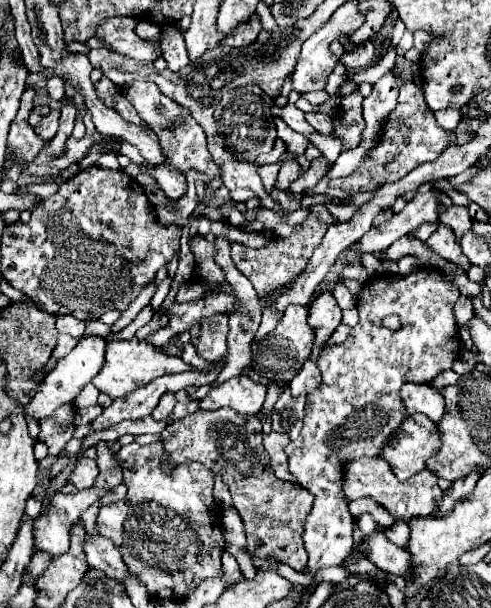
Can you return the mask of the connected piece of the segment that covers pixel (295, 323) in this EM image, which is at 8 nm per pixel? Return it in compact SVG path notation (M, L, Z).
M288 306L284 310L284 318L278 322L278 326L258 342L252 342L252 368L270 380L282 380L290 382L304 366L304 362L312 354L312 342L314 342L314 330L308 324L308 308L306 306Z

